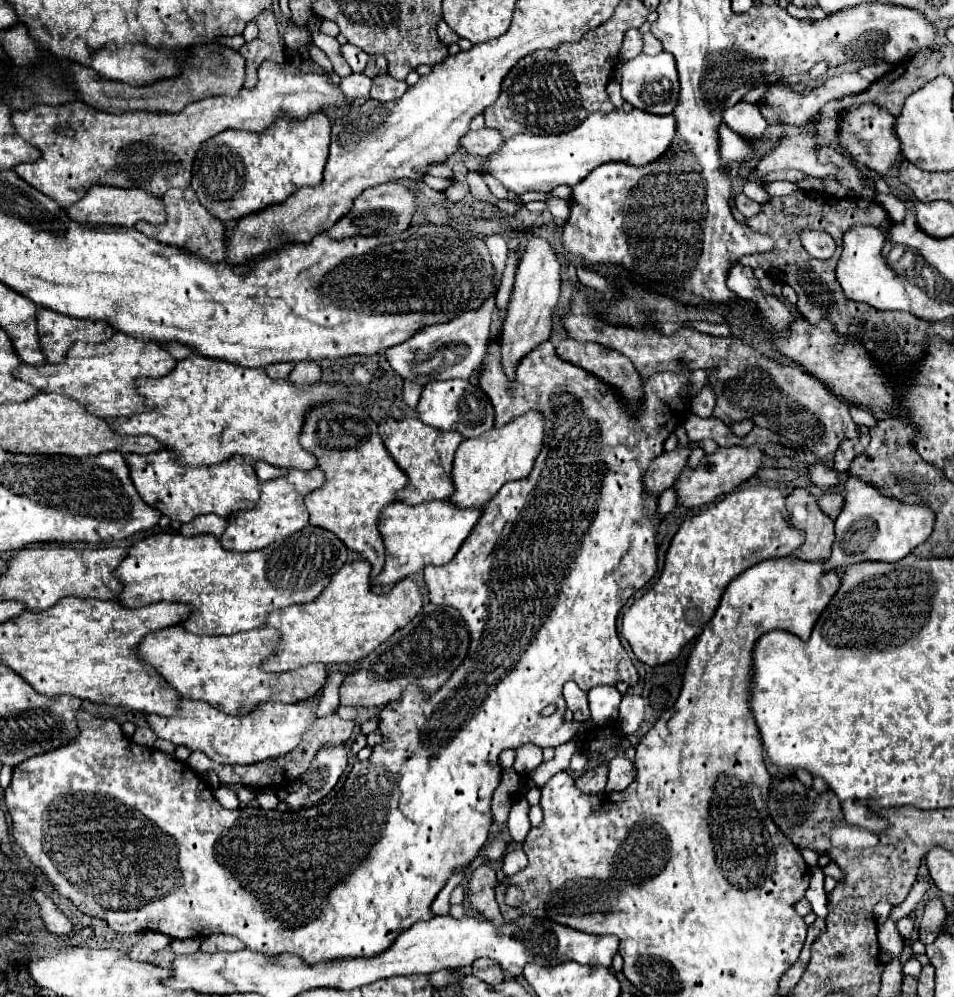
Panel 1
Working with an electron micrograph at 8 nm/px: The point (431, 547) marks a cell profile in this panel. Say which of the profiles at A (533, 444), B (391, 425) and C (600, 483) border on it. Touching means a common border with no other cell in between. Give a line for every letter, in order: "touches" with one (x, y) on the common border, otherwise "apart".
A: touches (463, 506)
B: touches (421, 502)
C: touches (460, 545)

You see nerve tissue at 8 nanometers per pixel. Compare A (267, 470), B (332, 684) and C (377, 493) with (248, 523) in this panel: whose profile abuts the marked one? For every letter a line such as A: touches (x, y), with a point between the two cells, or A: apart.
A: touches (276, 477)
B: apart
C: touches (311, 492)

